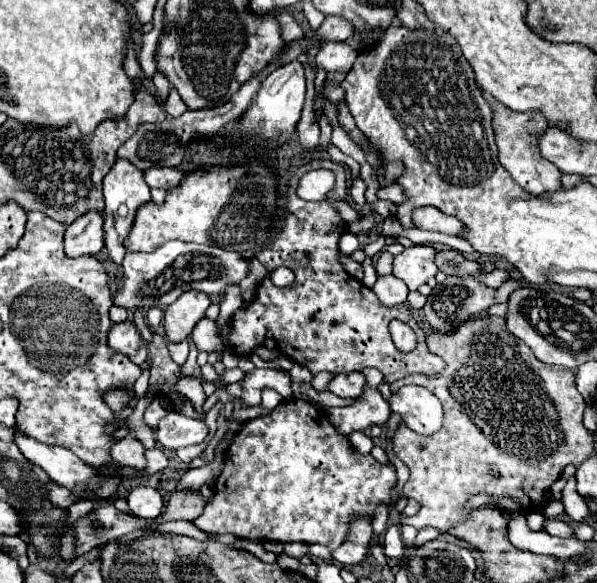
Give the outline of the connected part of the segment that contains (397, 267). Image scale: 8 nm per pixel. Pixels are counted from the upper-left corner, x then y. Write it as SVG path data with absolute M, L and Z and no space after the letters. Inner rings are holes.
M414 244L410 248L404 248L404 252L394 258L392 274L404 280L408 290L418 290L418 286L426 284L428 278L436 276L436 274L430 274L430 272L436 272L434 256L436 256L436 250L428 244Z

